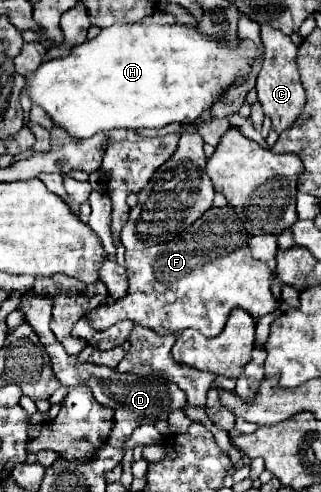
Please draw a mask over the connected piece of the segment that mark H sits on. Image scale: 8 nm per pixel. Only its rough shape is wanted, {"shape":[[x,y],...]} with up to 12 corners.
{"shape":[[115,24],[27,96],[71,138],[193,122],[249,72],[187,26]]}

